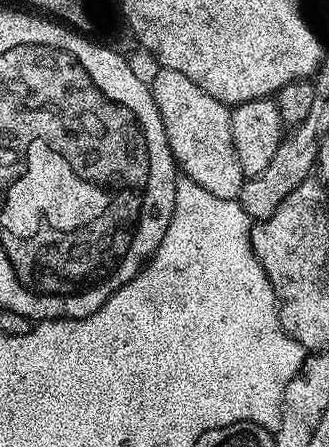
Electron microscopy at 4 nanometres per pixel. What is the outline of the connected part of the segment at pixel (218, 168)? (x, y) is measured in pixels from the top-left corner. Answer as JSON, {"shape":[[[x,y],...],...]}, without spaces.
{"shape":[[[168,67],[156,70],[156,72],[155,80],[150,80],[149,83],[151,95],[155,98],[155,104],[169,141],[171,156],[175,158],[178,170],[186,178],[197,181],[197,185],[201,185],[201,189],[209,189],[209,193],[213,193],[213,197],[238,199],[245,176],[241,169],[241,161],[237,161],[237,153],[233,149],[231,107],[217,97],[205,93],[205,89],[201,89],[196,83],[189,81],[189,77],[185,77],[185,73],[177,73]]]}

